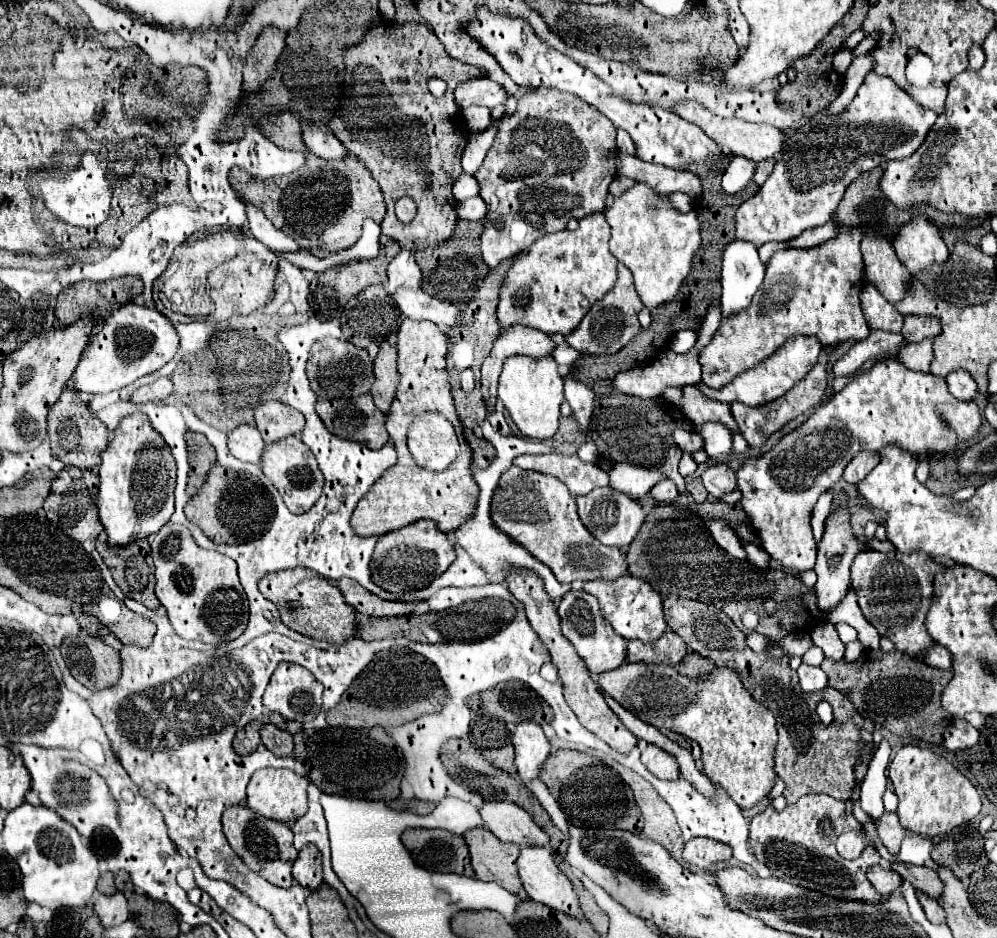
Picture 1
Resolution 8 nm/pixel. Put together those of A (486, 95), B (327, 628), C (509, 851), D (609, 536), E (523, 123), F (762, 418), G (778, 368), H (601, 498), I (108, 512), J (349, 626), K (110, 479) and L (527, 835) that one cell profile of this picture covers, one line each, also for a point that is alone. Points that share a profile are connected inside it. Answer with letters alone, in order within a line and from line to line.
A
B J
C
D H
E
F
G
I K
L

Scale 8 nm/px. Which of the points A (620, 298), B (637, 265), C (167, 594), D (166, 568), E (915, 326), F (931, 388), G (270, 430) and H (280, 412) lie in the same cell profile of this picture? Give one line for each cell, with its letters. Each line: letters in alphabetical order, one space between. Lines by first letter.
A
B
C D
E
F
G H

